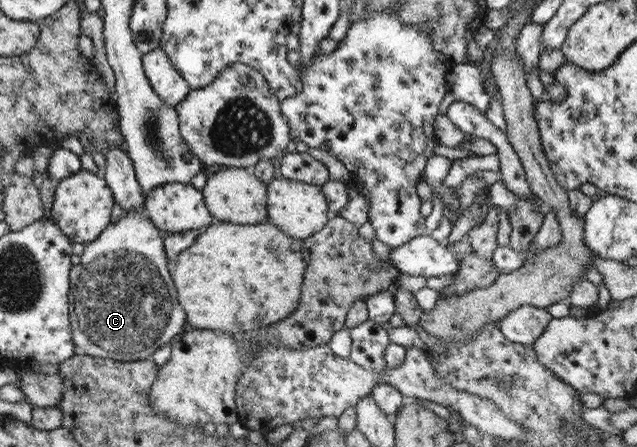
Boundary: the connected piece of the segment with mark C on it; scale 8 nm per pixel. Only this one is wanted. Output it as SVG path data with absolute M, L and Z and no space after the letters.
M140 205L140 209L136 209L136 211L130 211L130 213L128 213L128 211L124 211L120 216L120 219L116 220L114 223L108 223L96 239L89 243L85 243L86 247L84 247L84 251L79 254L80 261L78 262L78 265L70 268L70 289L68 289L68 295L66 295L69 310L68 318L70 318L72 330L71 342L74 347L81 347L86 355L90 357L123 362L140 361L143 359L150 359L150 356L157 350L157 348L169 344L170 340L172 340L172 338L174 338L174 336L182 330L182 326L184 326L184 322L186 322L186 316L184 312L182 312L183 308L180 308L180 304L178 304L176 290L174 290L173 280L171 279L171 267L167 264L167 252L164 250L164 235L165 234L162 234L161 231L152 225L152 221L148 219L145 208L143 205Z

